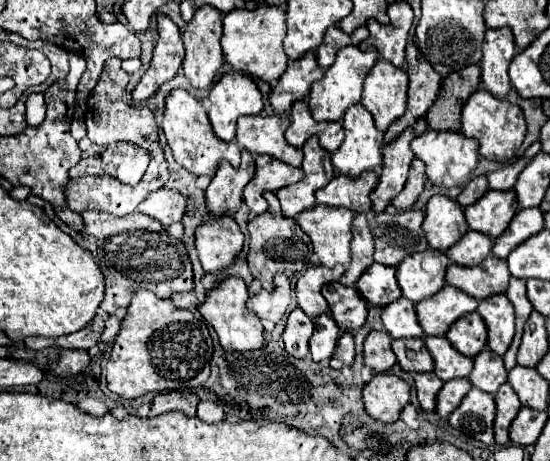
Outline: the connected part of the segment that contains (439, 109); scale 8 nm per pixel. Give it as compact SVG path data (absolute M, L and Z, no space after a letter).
M477 64L465 66L459 72L449 74L441 84L441 94L427 112L427 124L431 130L453 130L461 128L461 110L465 100L479 88L481 68Z

